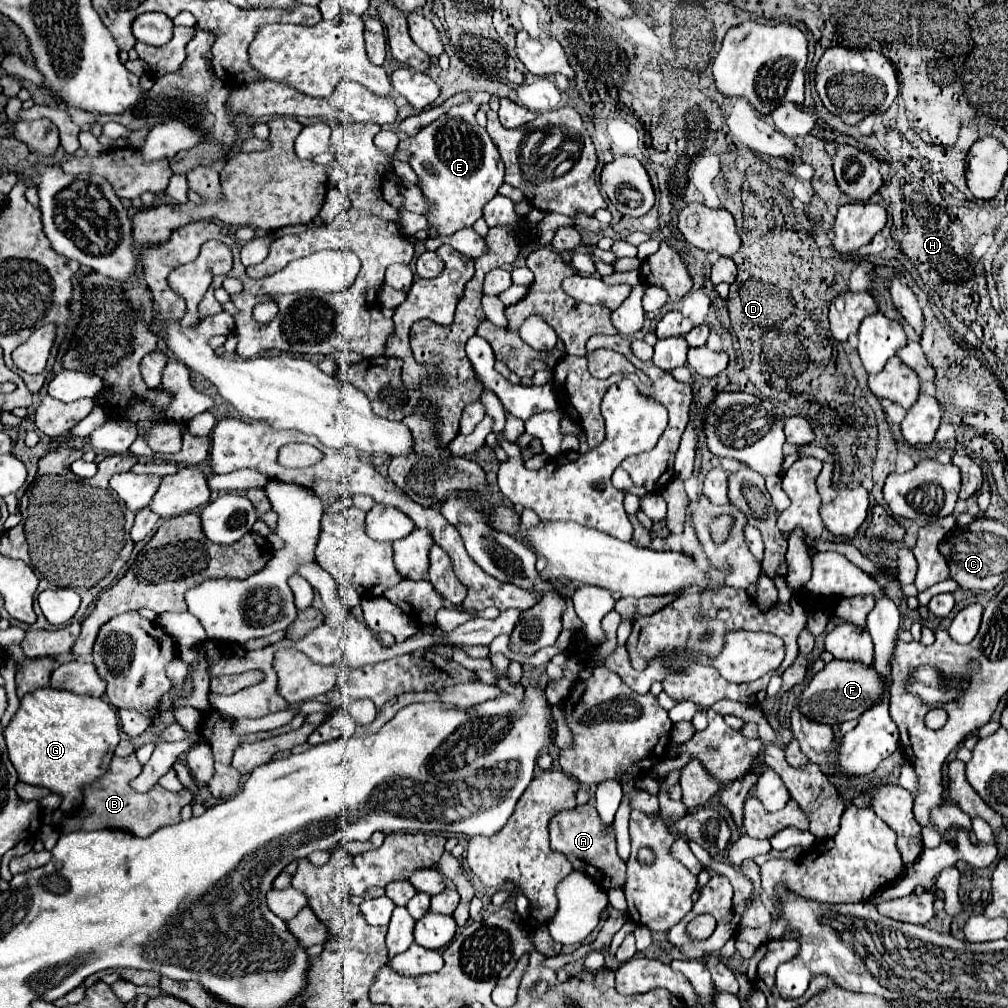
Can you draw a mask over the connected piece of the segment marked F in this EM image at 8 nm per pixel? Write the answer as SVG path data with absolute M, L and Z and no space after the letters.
M832 660L812 676L808 686L798 696L796 704L798 704L798 710L808 720L836 726L838 722L860 718L860 714L866 712L882 696L882 692L884 692L882 678L874 674L872 666L864 668L864 666L854 666L854 662L846 662L846 660Z

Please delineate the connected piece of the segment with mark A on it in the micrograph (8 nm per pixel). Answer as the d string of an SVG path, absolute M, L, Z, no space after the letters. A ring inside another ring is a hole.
M590 804L576 806L572 810L560 810L550 820L550 846L554 852L560 852L570 858L574 870L588 874L602 890L624 888L626 884L626 864L616 852L616 834L614 826L604 826L596 808Z

